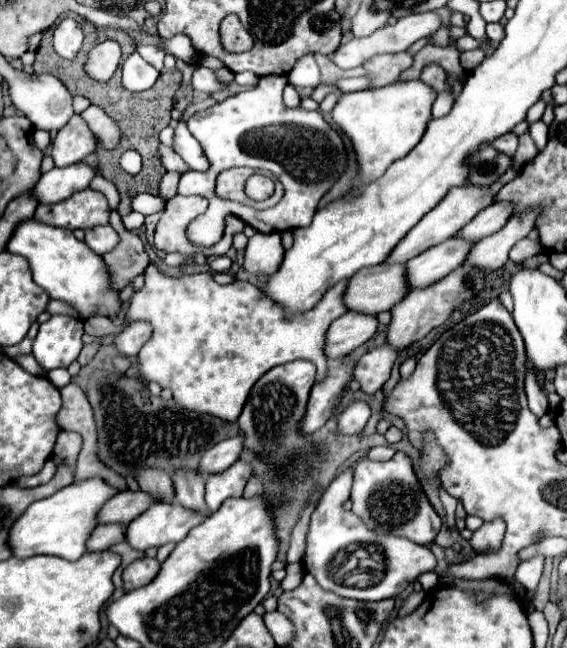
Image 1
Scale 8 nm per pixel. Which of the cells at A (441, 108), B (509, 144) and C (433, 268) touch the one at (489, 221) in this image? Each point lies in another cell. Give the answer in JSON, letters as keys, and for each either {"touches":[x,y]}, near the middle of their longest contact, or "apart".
{"A":"apart","B":"apart","C":{"touches":[465,239]}}

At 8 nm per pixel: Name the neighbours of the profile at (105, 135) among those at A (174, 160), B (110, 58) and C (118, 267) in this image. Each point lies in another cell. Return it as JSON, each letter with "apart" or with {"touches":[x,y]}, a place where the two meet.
{"A":"apart","B":"apart","C":"apart"}

